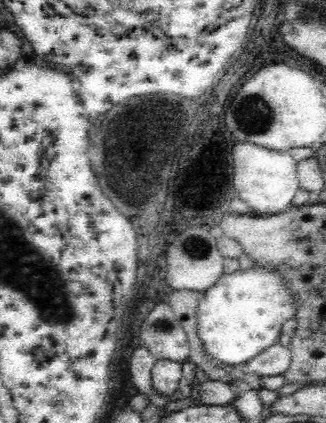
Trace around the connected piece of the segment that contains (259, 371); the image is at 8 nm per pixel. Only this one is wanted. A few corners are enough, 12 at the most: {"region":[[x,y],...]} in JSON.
{"region":[[276,342],[240,367],[259,376],[285,373],[290,348]]}

